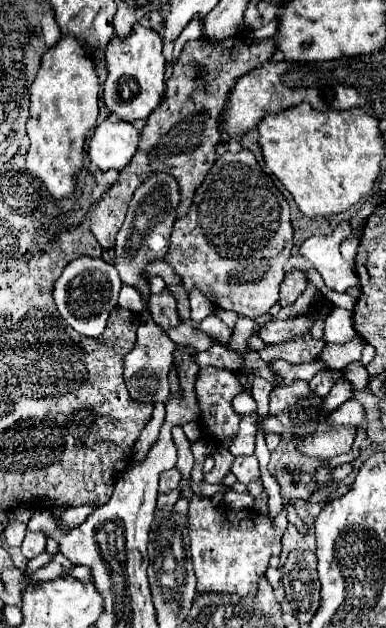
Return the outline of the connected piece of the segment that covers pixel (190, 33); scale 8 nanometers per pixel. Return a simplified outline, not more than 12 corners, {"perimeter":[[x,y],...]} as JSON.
{"perimeter":[[195,19],[175,41],[169,63],[175,63],[183,45],[201,37],[203,21]]}

